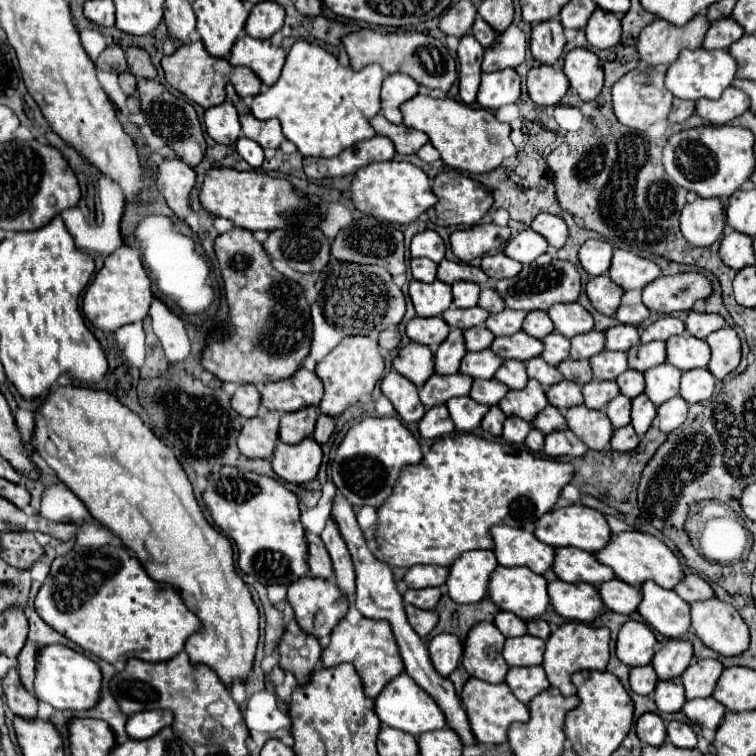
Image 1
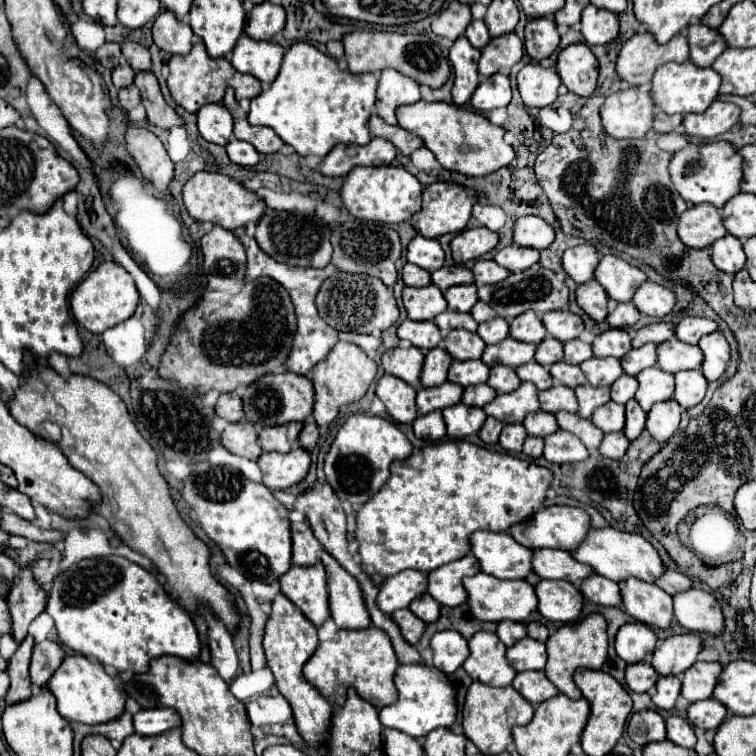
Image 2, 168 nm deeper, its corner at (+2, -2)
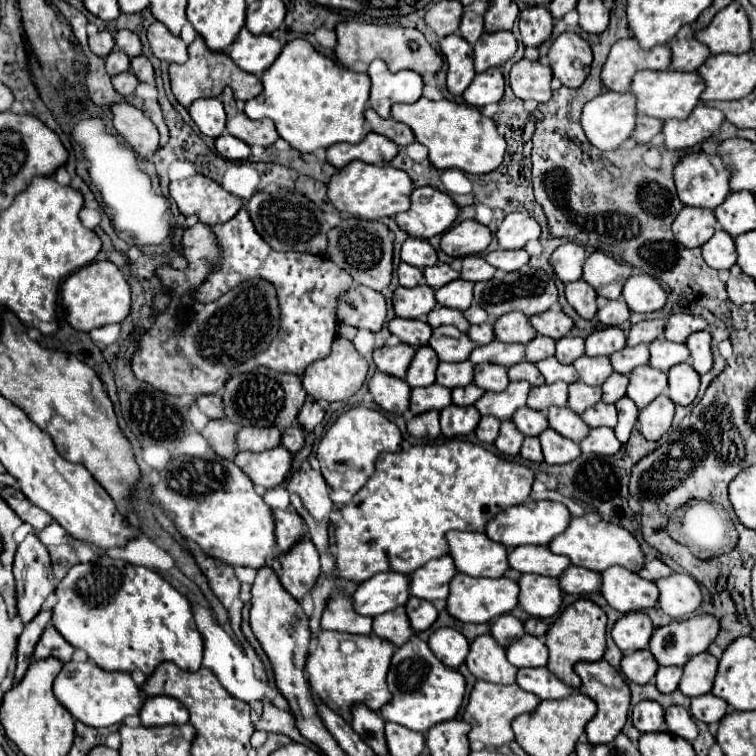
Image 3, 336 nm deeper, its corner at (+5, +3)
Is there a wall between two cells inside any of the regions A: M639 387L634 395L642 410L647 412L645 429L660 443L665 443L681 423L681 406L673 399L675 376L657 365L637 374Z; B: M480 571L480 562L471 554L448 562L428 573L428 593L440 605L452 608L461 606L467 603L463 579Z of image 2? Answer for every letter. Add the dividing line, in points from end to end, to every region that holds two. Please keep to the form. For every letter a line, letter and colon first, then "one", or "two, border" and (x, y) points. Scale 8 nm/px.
A: two, border (672, 399), (658, 401), (647, 413)
B: one

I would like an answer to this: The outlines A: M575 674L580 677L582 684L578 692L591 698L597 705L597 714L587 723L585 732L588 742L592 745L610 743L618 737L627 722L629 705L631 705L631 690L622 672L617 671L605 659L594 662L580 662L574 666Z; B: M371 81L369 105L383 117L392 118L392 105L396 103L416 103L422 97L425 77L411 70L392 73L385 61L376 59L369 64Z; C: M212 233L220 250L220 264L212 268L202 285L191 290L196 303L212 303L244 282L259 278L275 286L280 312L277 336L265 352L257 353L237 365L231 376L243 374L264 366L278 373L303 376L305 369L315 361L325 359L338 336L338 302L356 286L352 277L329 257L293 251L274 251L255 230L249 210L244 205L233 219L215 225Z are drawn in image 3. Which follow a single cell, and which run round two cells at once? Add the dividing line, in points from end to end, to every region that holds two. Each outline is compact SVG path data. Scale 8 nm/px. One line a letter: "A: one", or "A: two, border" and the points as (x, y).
A: one
B: one
C: one

